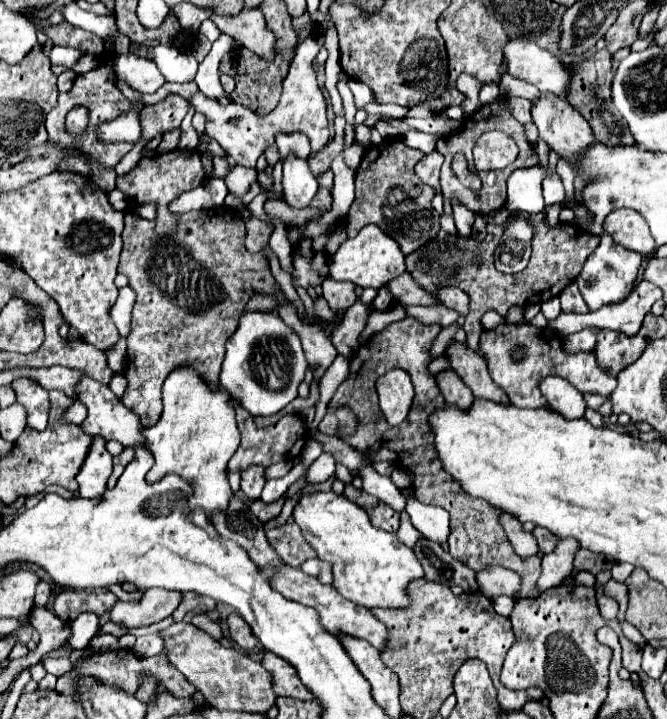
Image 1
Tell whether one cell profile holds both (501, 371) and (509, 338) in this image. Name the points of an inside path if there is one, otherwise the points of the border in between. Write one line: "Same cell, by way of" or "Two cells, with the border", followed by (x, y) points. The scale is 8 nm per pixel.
Same cell, by way of (506, 355)

